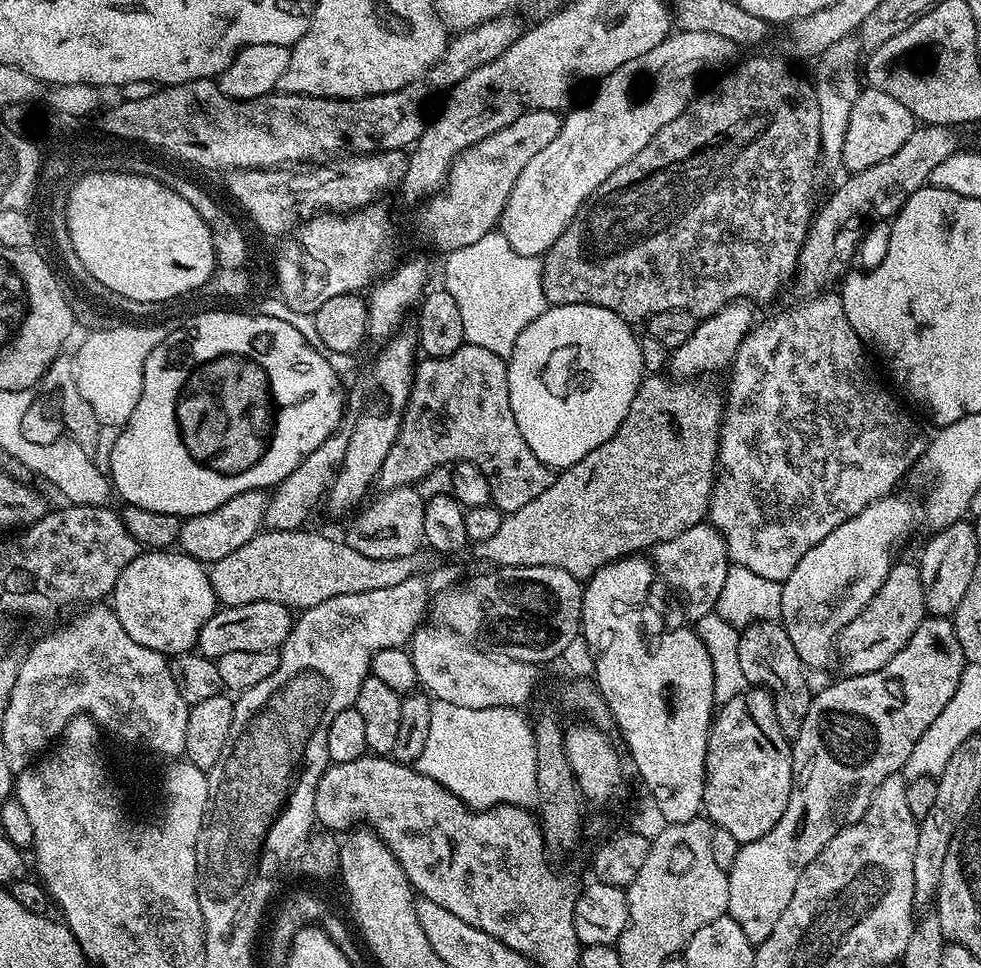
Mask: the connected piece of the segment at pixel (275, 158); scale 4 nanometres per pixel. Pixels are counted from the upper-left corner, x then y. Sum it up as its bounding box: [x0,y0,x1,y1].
[99,14,520,170]

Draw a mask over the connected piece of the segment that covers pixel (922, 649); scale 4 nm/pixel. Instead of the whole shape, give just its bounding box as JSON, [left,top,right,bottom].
[726,616,965,946]

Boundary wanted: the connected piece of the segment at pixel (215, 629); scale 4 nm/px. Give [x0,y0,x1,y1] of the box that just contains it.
[196,602,293,661]

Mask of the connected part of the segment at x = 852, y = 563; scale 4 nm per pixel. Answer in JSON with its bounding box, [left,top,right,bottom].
[778,494,916,669]

